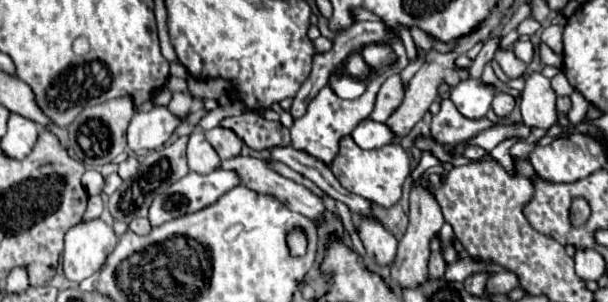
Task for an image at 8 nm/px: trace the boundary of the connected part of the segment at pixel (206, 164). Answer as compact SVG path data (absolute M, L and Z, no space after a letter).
M195 129L189 135L187 161L189 161L189 169L195 173L211 173L221 165L219 155L209 145L209 141L205 139L205 133L201 129Z

